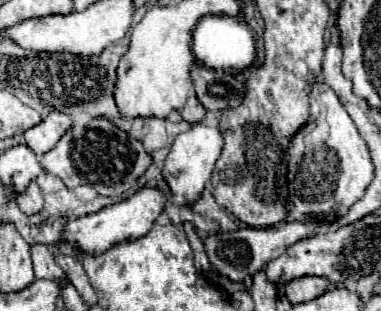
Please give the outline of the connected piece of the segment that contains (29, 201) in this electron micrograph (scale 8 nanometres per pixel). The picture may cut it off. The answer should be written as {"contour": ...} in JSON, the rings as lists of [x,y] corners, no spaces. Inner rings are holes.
{"contour":[[[32,181],[26,191],[16,199],[18,201],[18,207],[26,213],[26,215],[34,215],[34,213],[40,213],[40,209],[44,207],[44,195],[40,191],[40,187],[36,185],[36,181]]]}

